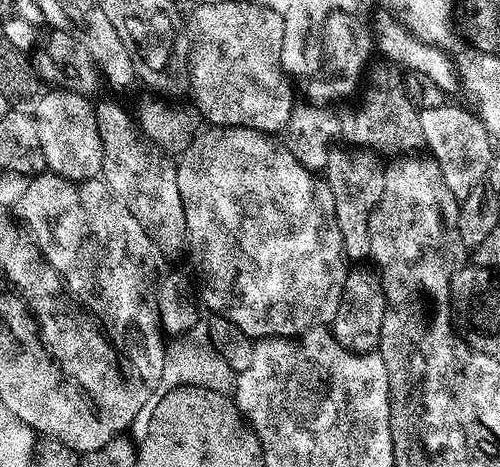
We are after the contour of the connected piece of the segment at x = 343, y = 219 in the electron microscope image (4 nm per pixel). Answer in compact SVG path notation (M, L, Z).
M355 150L352 156L332 155L325 169L325 179L333 194L333 206L337 210L337 226L341 230L343 251L352 261L367 260L367 227L369 218L375 213L375 207L381 202L383 193L384 169L373 160L366 151Z

